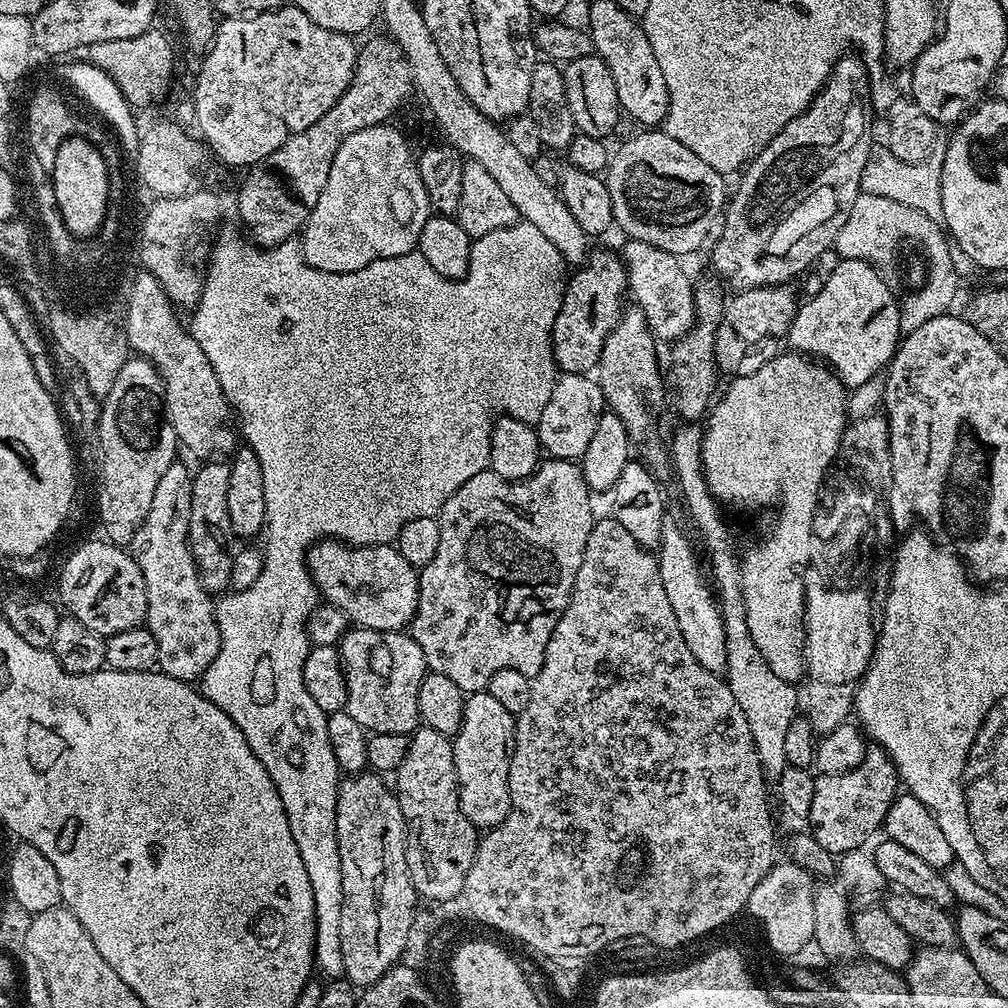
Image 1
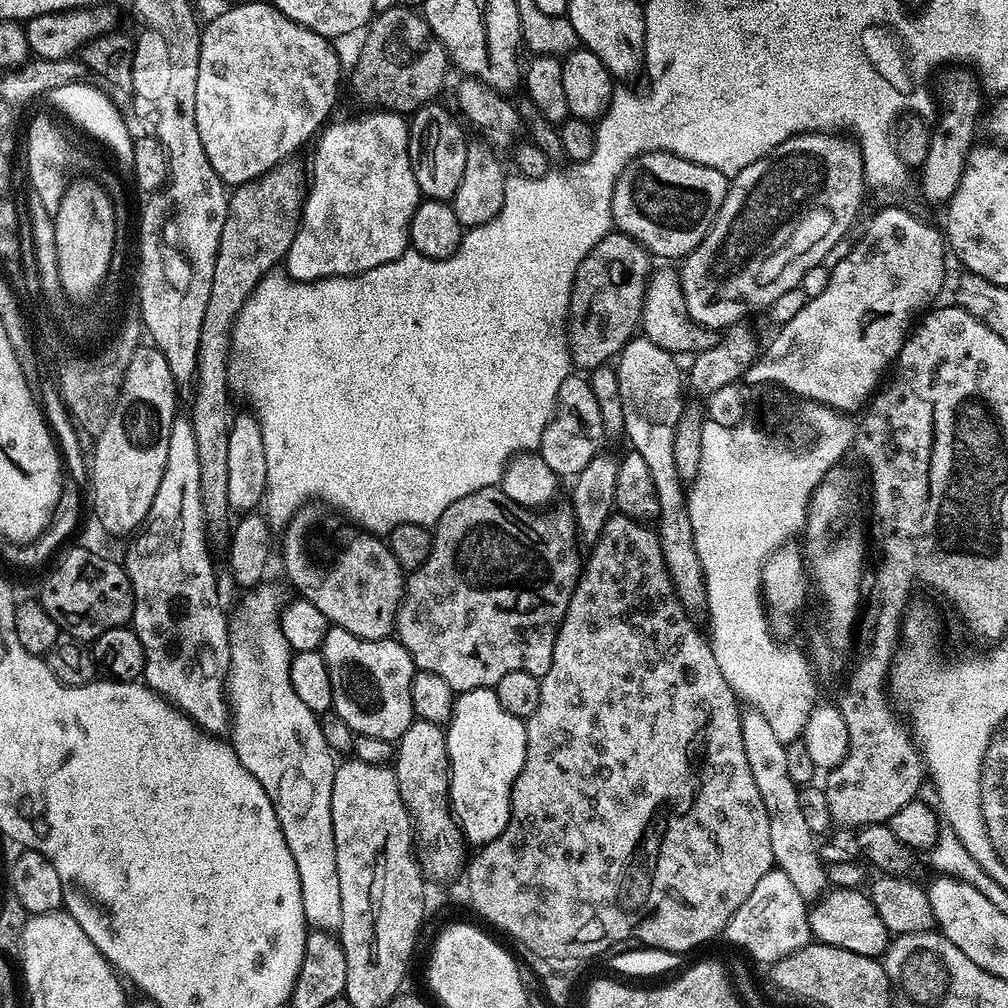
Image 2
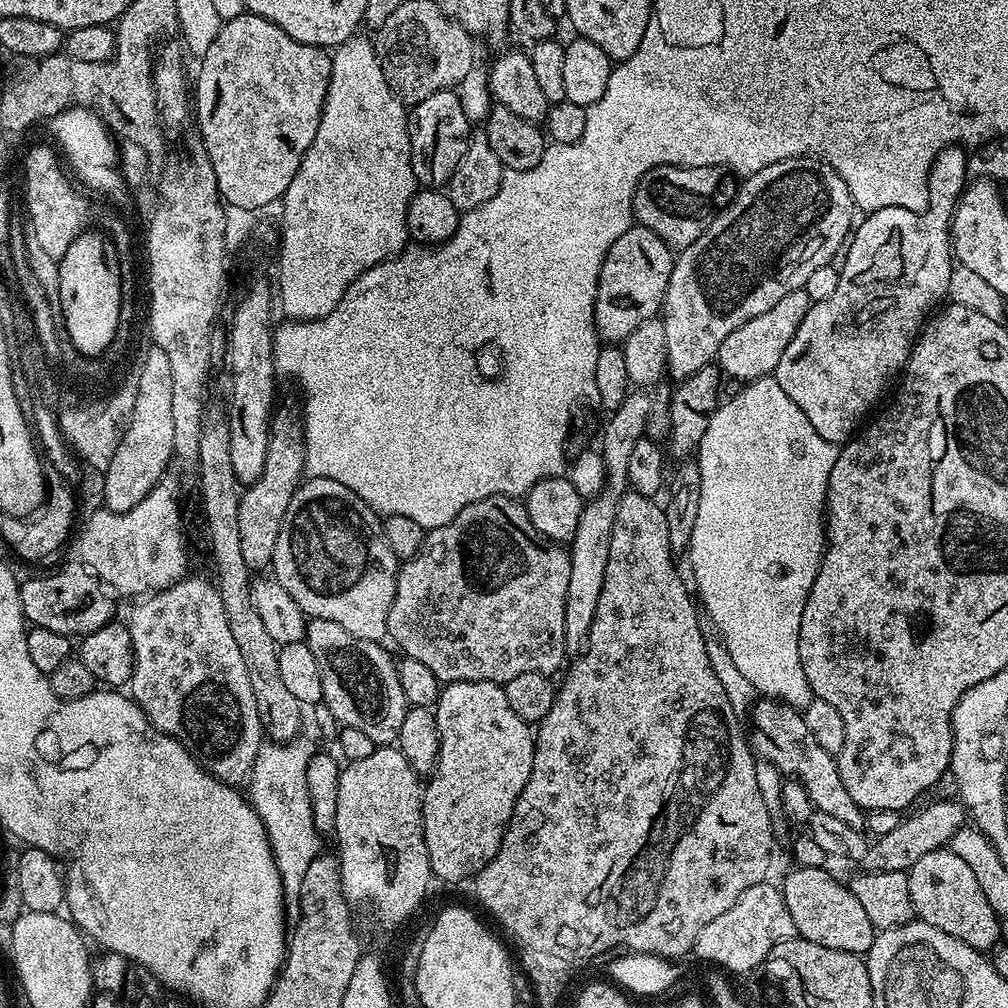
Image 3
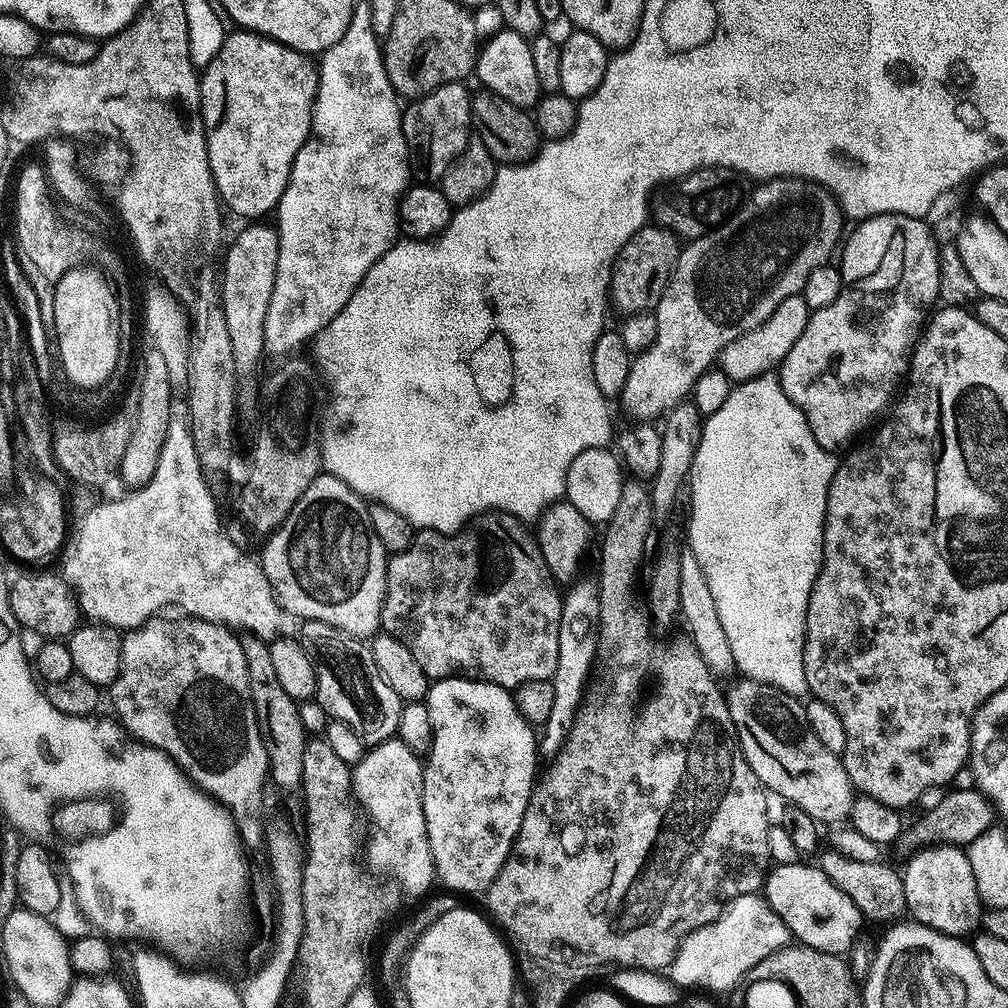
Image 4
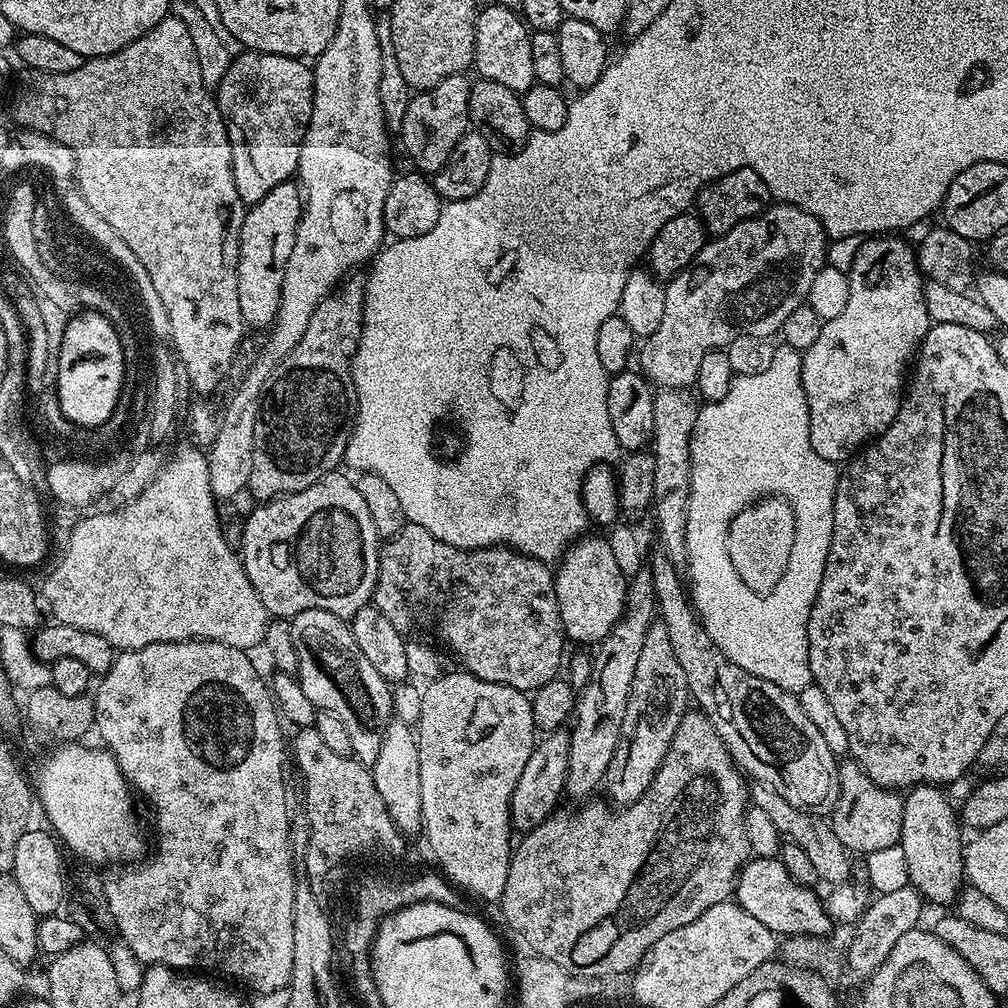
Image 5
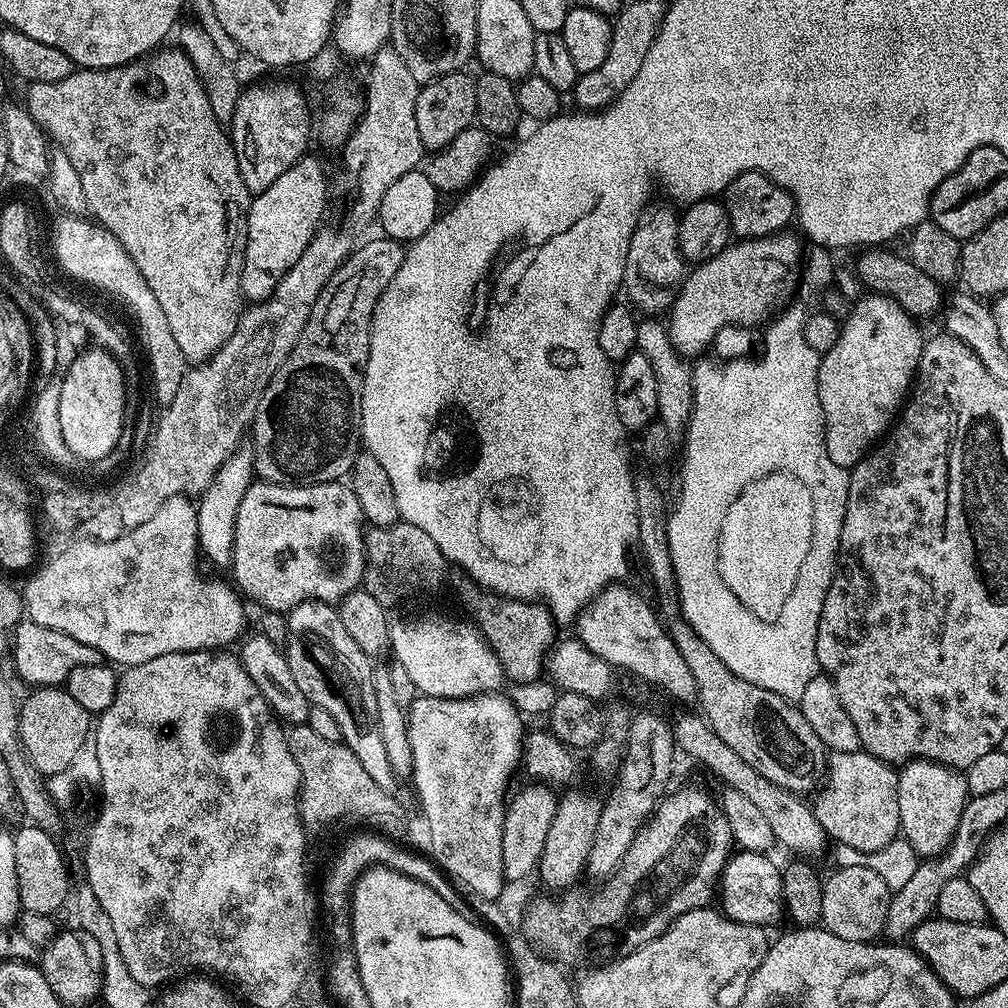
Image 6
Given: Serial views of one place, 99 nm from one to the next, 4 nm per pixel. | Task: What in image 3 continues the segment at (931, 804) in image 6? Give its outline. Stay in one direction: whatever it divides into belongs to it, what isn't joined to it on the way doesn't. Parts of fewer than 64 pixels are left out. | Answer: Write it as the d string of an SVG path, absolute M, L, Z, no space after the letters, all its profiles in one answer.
M950 850L931 852L918 858L907 874L910 902L915 915L924 923L966 942L966 946L971 948L989 950L1001 943L1001 917L992 909L990 902L986 902L986 894L982 894L978 878L974 878L970 866L966 866L958 854Z

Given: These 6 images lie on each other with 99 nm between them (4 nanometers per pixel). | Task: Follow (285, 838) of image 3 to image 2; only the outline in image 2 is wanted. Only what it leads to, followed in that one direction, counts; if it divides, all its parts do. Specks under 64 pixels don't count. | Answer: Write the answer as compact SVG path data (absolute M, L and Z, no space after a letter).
M268 583L251 589L248 597L241 602L236 616L234 612L230 620L232 666L228 670L226 685L230 712L234 717L230 743L242 766L246 766L246 770L250 770L250 774L262 782L266 794L272 799L286 846L290 846L294 866L298 866L298 878L302 882L302 910L309 925L335 933L342 922L342 893L338 891L338 862L334 850L334 822L330 818L330 794L334 790L338 760L322 734L317 713L312 712L310 706L306 706L306 702L294 694L294 686L290 686L290 662L294 653L280 629L280 592Z

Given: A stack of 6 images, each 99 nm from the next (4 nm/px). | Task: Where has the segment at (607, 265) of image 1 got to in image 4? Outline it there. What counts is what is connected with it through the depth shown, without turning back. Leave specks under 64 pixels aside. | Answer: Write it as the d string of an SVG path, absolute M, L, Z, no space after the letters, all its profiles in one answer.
M646 226L638 232L620 251L620 257L612 273L611 299L624 314L635 314L655 309L656 303L662 298L668 280L680 257L681 237L671 228L663 226Z

